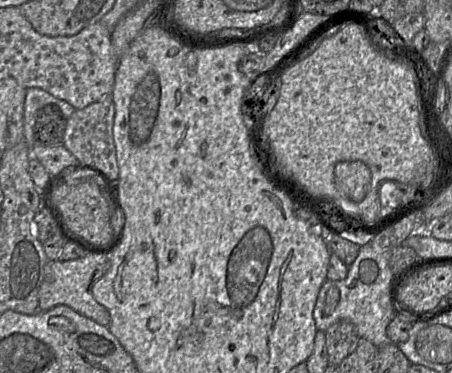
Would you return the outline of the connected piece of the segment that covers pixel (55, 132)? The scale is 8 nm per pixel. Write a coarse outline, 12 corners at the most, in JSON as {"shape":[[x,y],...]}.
{"shape":[[49,104],[37,112],[36,143],[63,145],[65,118]]}

